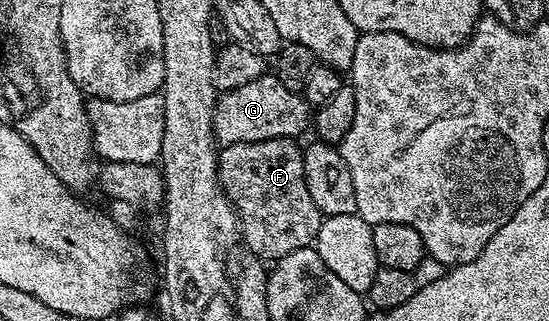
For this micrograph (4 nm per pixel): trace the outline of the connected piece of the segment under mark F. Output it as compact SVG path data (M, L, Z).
M292 138L255 140L224 147L217 155L221 190L237 213L239 238L256 259L280 260L291 252L313 246L323 221L307 192L303 176L303 150Z

